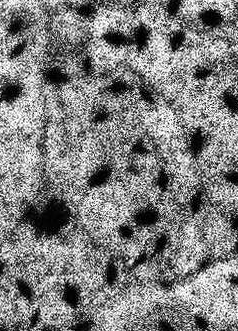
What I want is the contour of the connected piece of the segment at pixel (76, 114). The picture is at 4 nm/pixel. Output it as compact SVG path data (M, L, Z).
M82 62L71 63L60 75L52 74L43 86L45 93L45 137L43 138L43 178L46 190L64 207L71 222L76 223L84 233L99 247L104 247L117 257L124 268L132 271L134 278L139 281L170 281L184 279L207 262L205 237L201 233L201 184L199 167L195 163L193 140L187 134L181 117L177 117L177 109L169 105L158 95L138 82L118 83L115 77L107 73L96 73L88 69Z

